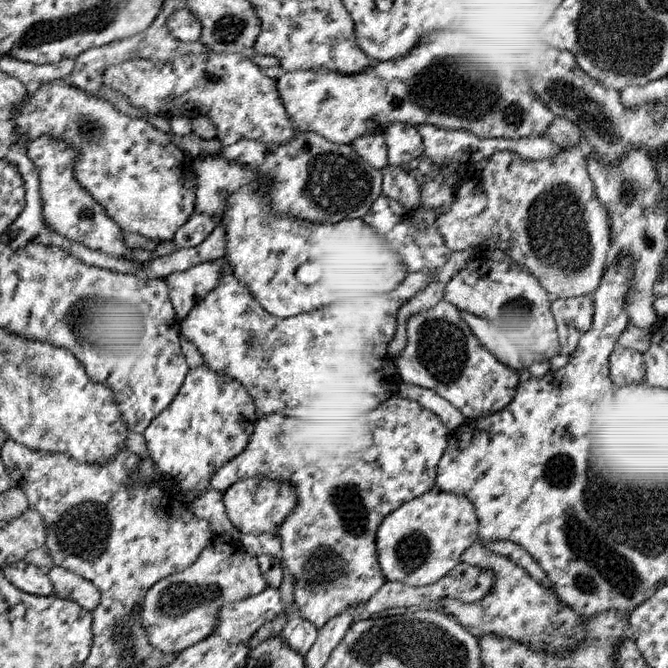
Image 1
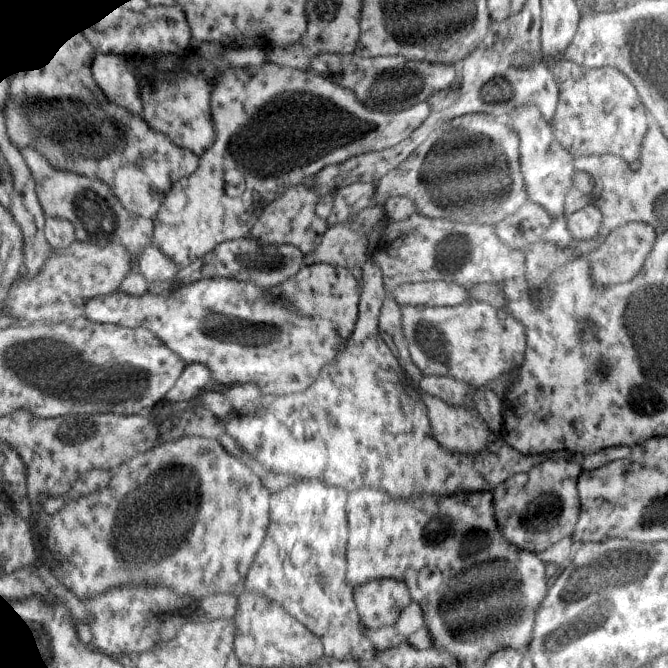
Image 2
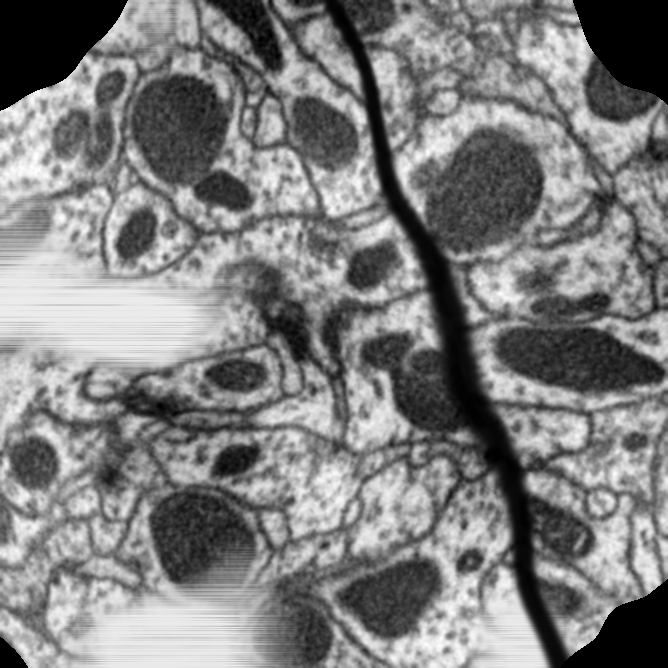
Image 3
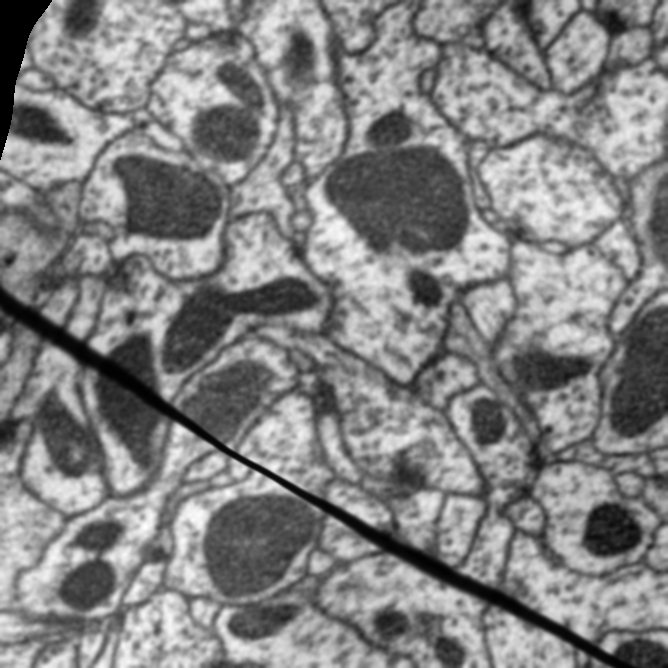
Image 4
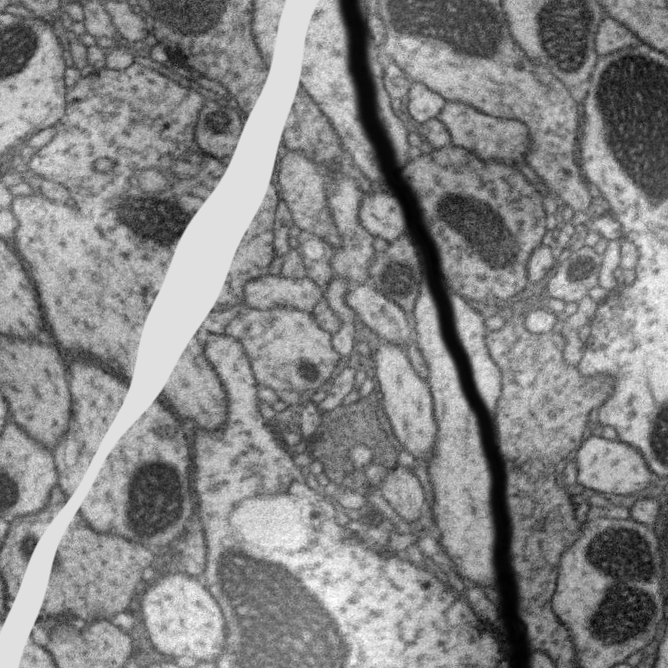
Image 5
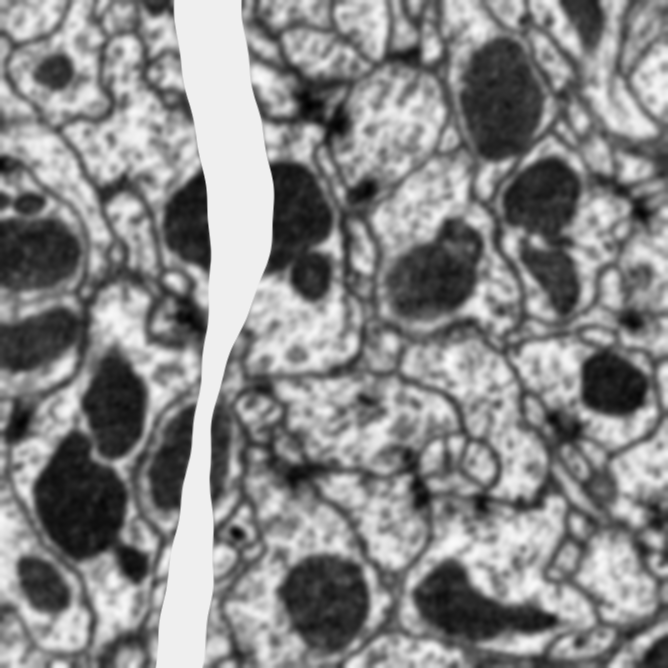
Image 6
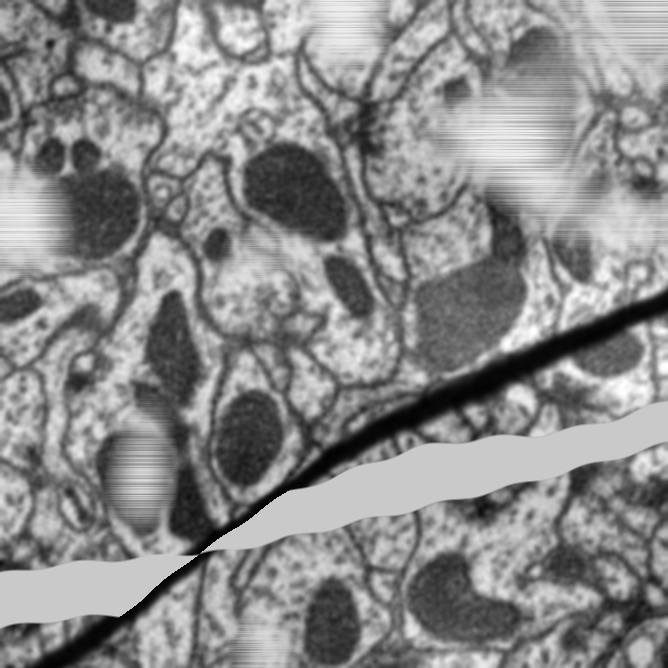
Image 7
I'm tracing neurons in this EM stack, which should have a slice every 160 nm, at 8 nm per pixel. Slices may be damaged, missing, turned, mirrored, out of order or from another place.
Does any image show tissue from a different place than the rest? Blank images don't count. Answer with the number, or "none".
5

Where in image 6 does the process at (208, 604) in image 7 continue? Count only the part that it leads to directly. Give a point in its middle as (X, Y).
(220, 556)

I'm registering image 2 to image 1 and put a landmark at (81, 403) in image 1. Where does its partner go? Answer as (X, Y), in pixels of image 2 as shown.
(177, 595)

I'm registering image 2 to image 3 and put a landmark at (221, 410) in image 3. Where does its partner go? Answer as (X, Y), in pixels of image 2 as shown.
(463, 306)

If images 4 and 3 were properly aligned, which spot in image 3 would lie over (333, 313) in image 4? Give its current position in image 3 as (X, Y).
(356, 276)

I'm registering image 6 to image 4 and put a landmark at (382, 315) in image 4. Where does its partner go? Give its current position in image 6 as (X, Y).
(308, 328)

